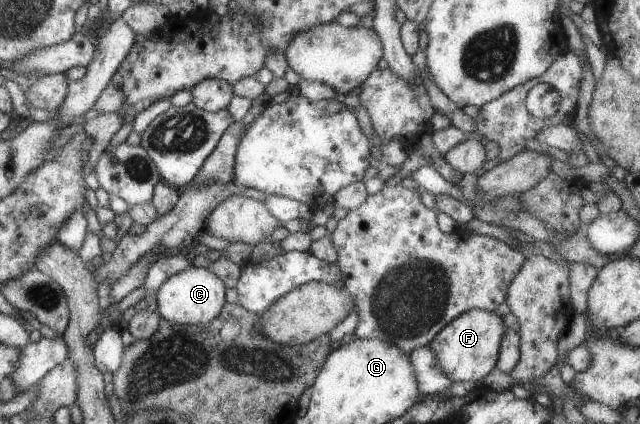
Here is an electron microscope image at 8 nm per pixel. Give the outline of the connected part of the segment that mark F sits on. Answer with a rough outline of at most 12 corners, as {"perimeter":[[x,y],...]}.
{"perimeter":[[469,310],[431,340],[451,382],[496,367],[505,328],[495,311]]}

